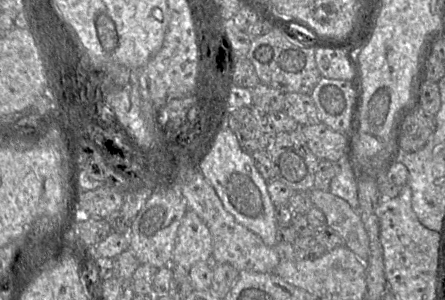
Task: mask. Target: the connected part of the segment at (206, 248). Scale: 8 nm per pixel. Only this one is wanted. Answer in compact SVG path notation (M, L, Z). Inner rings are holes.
M188 209L177 232L171 265L180 265L186 270L190 270L198 262L212 262L212 251L213 240L208 227L194 211Z

